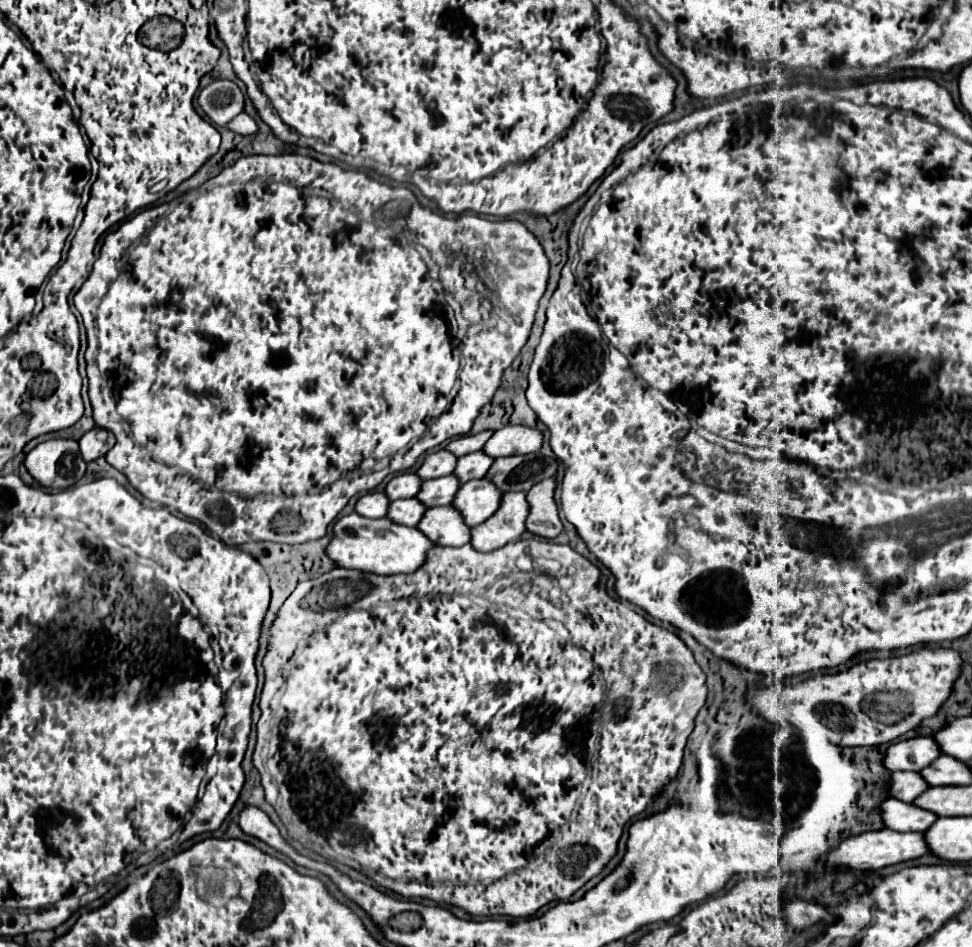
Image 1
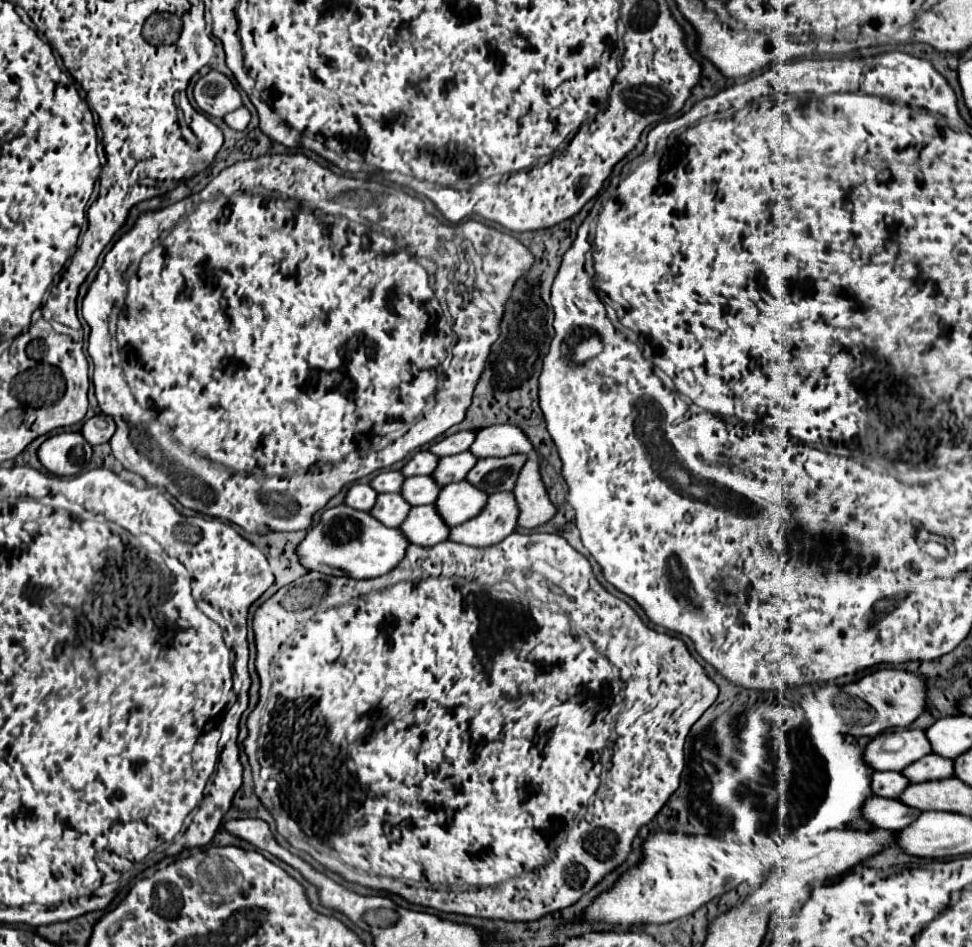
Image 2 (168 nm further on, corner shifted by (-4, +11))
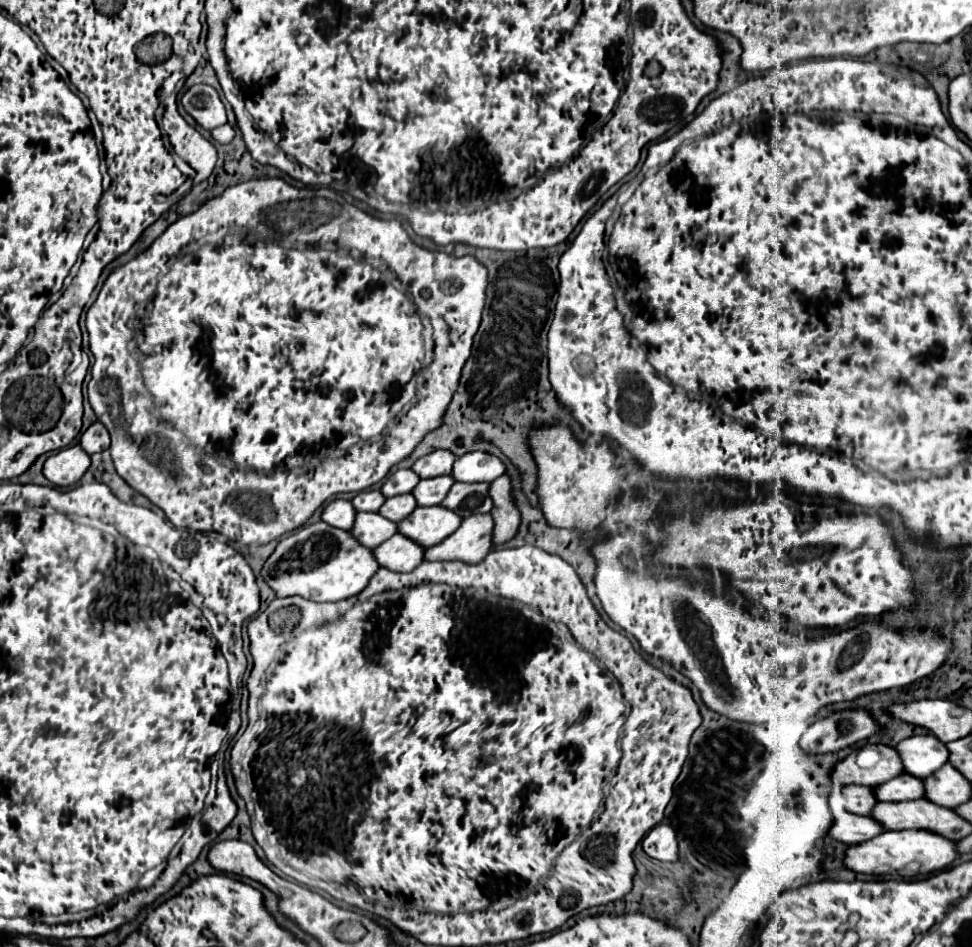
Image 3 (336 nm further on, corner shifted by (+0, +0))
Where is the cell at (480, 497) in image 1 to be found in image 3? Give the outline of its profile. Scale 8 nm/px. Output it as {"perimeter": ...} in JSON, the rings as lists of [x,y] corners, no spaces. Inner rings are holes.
{"perimeter":[[[420,506],[404,522],[400,522],[400,534],[416,538],[424,546],[436,546],[448,534],[454,534],[462,524],[462,518],[444,506]]]}

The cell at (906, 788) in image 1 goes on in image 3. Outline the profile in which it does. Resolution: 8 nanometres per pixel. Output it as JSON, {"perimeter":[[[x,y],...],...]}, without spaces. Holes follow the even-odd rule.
{"perimeter":[[[842,786],[840,796],[842,796],[844,808],[848,812],[860,814],[860,816],[872,814],[874,806],[878,804],[874,788],[870,788],[870,786]]]}

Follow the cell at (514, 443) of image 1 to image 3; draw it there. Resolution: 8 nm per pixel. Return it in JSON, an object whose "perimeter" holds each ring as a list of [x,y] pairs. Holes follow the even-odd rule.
{"perimeter":[[[468,452],[454,462],[452,476],[458,482],[494,482],[506,472],[506,464],[490,452]]]}

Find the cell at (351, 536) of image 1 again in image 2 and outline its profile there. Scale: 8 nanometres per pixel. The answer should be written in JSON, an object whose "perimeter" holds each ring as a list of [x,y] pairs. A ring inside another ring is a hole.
{"perimeter":[[[346,505],[326,509],[320,515],[320,521],[306,533],[306,537],[296,547],[300,565],[306,571],[318,571],[322,575],[344,575],[352,579],[374,579],[386,575],[400,563],[408,541],[400,529],[390,529],[378,523],[372,515],[356,511]]]}

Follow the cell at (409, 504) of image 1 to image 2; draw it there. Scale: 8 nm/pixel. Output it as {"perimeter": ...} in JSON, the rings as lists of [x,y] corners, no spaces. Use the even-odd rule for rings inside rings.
{"perimeter":[[[384,493],[376,497],[376,505],[372,507],[370,515],[376,521],[384,523],[386,527],[400,527],[410,511],[410,505],[404,503],[400,493]]]}

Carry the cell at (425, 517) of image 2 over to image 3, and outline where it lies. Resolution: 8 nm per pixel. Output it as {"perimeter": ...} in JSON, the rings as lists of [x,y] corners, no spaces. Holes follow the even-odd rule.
{"perimeter":[[[394,534],[374,550],[380,566],[390,566],[396,572],[410,572],[424,560],[426,548],[404,534]]]}

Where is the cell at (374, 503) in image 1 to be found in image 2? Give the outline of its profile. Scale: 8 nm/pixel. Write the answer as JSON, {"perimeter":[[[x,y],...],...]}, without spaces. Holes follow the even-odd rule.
{"perimeter":[[[354,483],[348,493],[344,503],[352,509],[360,509],[360,511],[370,511],[376,503],[376,491],[370,485],[362,485],[362,483]]]}

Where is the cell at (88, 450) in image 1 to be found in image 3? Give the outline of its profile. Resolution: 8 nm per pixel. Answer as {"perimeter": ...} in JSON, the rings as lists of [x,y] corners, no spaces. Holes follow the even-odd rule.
{"perimeter":[[[94,422],[82,436],[80,436],[80,446],[84,448],[86,454],[96,454],[102,452],[110,446],[110,436],[108,430],[102,422]]]}

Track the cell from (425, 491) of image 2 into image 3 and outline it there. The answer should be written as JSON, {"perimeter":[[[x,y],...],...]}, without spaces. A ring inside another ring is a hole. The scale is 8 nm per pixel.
{"perimeter":[[[400,494],[400,496],[388,498],[378,512],[384,514],[384,518],[388,518],[392,522],[402,522],[404,518],[408,518],[414,512],[416,506],[418,504],[412,494]]]}

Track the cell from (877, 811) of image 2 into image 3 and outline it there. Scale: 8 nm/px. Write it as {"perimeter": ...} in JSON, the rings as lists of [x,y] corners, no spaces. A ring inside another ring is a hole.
{"perimeter":[[[844,814],[834,820],[830,828],[830,836],[844,842],[844,844],[862,844],[866,840],[876,838],[878,834],[886,832],[886,828],[876,822],[872,816],[858,816],[858,814]]]}

